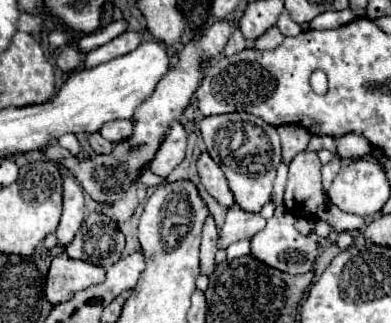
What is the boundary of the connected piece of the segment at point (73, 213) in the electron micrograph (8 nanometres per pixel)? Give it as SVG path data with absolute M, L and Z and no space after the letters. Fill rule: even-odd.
M67 176L63 184L63 216L57 226L57 242L61 246L67 246L81 228L81 222L85 220L83 206L83 188L75 182L75 178Z

